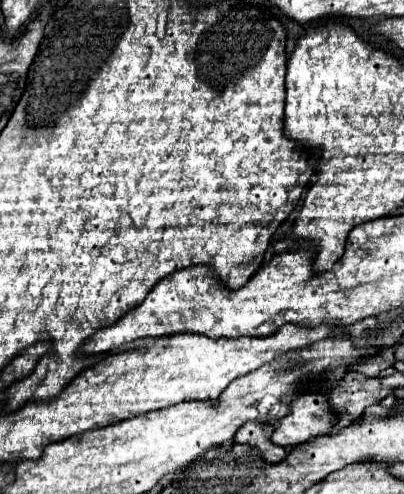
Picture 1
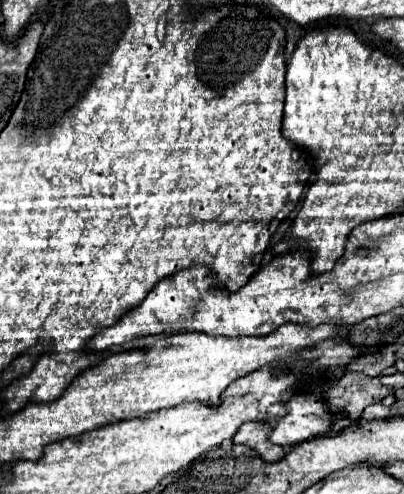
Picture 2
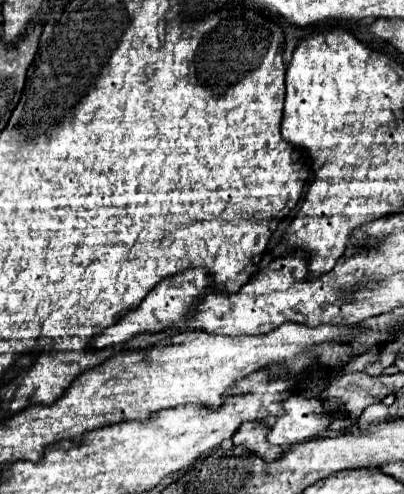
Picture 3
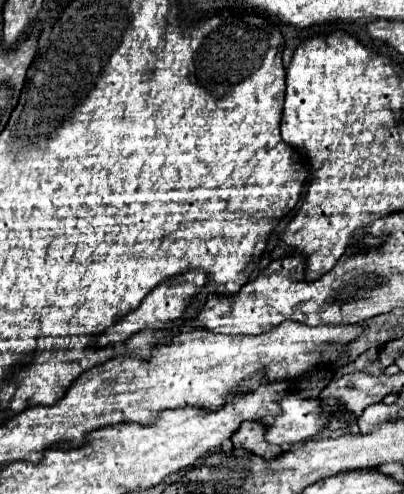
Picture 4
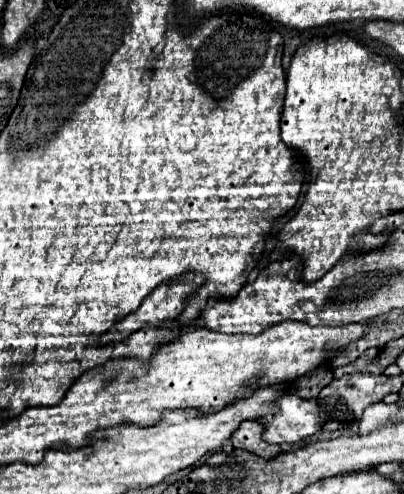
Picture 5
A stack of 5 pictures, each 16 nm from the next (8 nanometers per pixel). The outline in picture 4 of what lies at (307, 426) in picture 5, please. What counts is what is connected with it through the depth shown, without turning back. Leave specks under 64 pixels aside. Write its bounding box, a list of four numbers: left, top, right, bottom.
[266,394,328,446]

